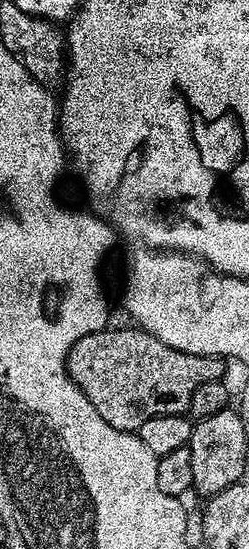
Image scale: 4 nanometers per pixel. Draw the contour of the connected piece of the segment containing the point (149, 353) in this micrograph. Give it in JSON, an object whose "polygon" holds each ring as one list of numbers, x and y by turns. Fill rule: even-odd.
{"polygon":[[136,325,128,326,118,331,106,329,91,333,69,351,69,376,107,425,135,433,143,421,151,421,151,417,185,415,195,391,204,382,226,378,224,358,183,353,171,345,163,345,163,341]]}

